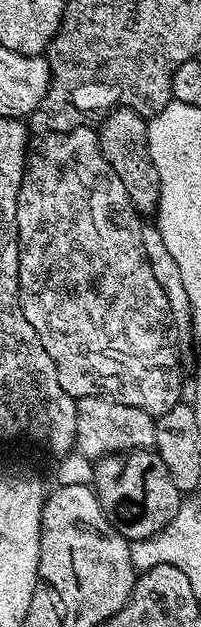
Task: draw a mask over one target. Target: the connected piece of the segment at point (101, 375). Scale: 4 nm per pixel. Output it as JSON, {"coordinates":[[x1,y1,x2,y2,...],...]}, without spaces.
{"coordinates":[[91,126,70,127,66,131,50,131,47,134,41,134,36,140,29,146,28,158,24,160,24,176,18,189,18,209,16,210,16,224,18,225,18,237,20,238,18,281,20,282,20,308,22,313,26,317,26,321,30,325,34,325,34,333,38,333,38,341,42,341,42,349,46,349,46,353,50,353,50,361,54,361,54,369,58,369,58,382,62,384,62,389,66,389,66,393,72,396,73,399,77,400,82,397,90,397,91,395,102,395,124,405,134,405,153,417,166,413,166,409,174,409,174,405,181,402,182,399,182,395,180,395,180,367,176,364,178,346,177,340,174,338,172,320,169,319,166,295,161,285,158,285,157,278,154,277,154,272,150,269,150,261,147,260,146,251,143,249,141,216,138,214,136,206,130,201,130,193,126,193,125,187,122,186,122,181,118,181,118,173,114,173,114,169,106,161,106,157,100,148,100,136]]}

